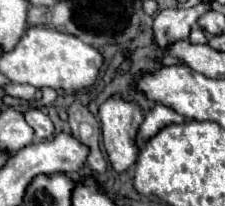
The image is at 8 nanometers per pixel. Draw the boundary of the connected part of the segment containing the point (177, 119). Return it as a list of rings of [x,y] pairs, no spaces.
[[[156,104],[146,116],[144,116],[144,122],[138,130],[138,142],[144,144],[148,138],[152,138],[154,134],[158,134],[160,128],[168,126],[168,124],[180,124],[184,122],[186,118],[176,114],[172,108],[168,106],[162,106],[162,104]]]

